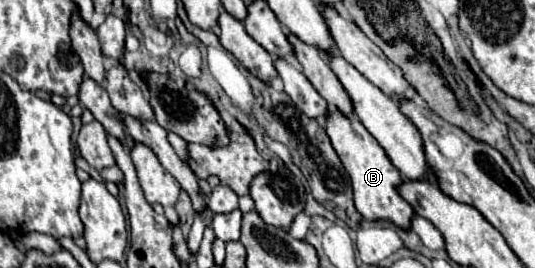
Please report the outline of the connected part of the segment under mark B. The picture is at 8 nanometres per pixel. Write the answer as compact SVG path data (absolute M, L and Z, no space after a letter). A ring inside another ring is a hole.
M329 107L325 131L345 167L345 171L351 177L357 211L369 221L387 219L399 227L409 229L409 219L413 217L413 207L405 199L401 199L401 195L397 193L397 185L401 185L401 175L393 167L393 163L389 161L385 151L379 147L379 143L363 127L363 123L359 119L353 121L349 115L341 113L337 107Z

